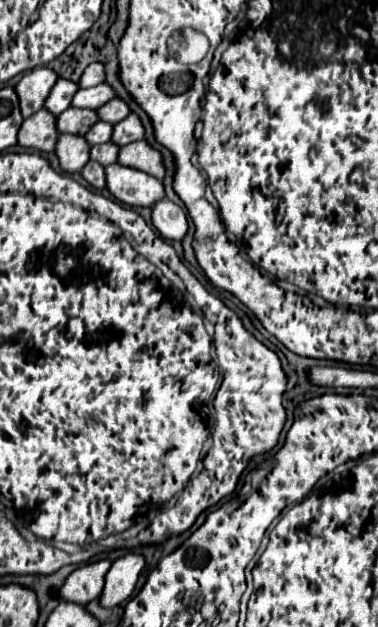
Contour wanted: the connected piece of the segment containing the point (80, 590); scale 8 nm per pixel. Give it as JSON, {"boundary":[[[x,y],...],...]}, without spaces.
{"boundary":[[[101,560],[101,562],[77,568],[65,580],[63,590],[59,590],[59,598],[65,602],[75,602],[79,606],[87,606],[91,600],[101,596],[105,574],[107,574],[109,566],[111,566],[109,560]]]}

